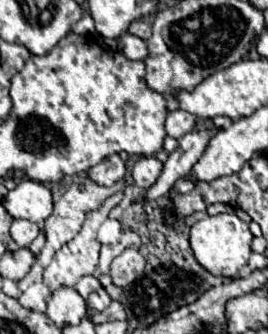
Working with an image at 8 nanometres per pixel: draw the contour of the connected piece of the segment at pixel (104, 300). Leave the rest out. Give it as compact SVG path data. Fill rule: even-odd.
M101 287L97 291L93 291L89 297L87 297L87 307L93 309L93 311L105 311L111 303L111 297L107 295L107 291Z

